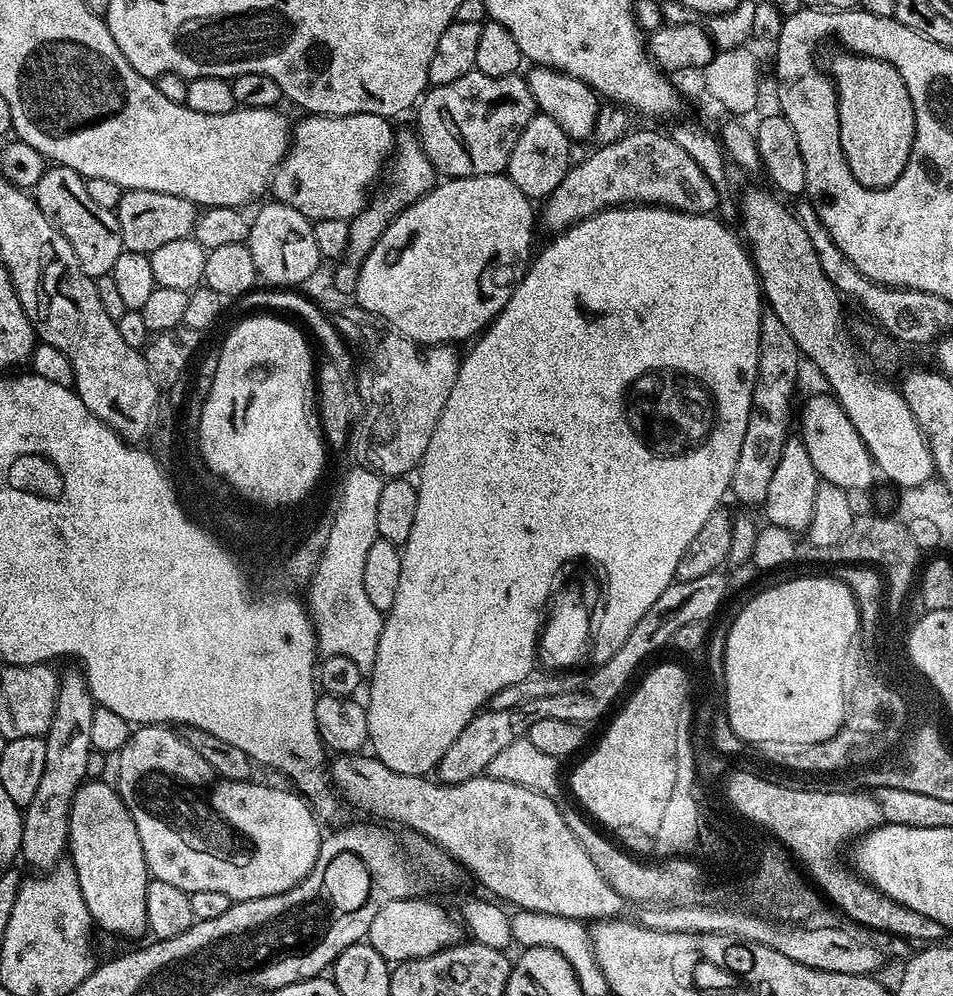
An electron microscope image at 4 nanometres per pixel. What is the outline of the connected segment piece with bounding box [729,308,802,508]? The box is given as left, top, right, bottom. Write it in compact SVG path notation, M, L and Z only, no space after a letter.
M772 309L761 311L759 322L759 356L755 374L755 386L751 396L751 412L747 419L746 435L743 438L739 460L735 463L734 474L729 484L730 494L744 506L761 507L770 488L775 467L781 458L789 434L790 410L794 386L802 353L793 335Z

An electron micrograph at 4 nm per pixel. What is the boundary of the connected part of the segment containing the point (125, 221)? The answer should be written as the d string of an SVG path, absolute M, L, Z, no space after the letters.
M133 188L127 189L121 196L124 197L114 204L114 211L127 251L151 254L158 250L158 246L166 246L166 242L178 242L178 238L189 238L195 233L198 206L194 202L174 194Z

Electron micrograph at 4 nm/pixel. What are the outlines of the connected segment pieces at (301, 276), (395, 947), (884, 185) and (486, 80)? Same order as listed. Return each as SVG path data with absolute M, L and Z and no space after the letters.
M271 202L265 208L260 208L256 212L256 217L251 217L248 225L248 239L246 241L250 254L254 258L256 275L261 281L267 282L272 286L296 286L303 280L308 280L316 272L316 267L322 264L322 257L318 250L318 245L314 243L313 221L303 216L296 208L291 208L279 202Z
M422 896L414 899L399 899L398 902L388 903L375 915L366 938L368 943L374 947L387 962L397 964L404 963L408 960L418 960L422 957L429 957L461 941L463 937L461 934L464 934L461 923L458 920L456 922L442 907L424 899L425 897Z
M855 53L842 54L833 60L831 75L839 106L836 148L840 148L844 172L860 192L892 192L908 172L904 156L908 156L908 140L913 140L915 124L909 92L889 63Z
M473 70L454 82L433 87L419 101L419 112L416 120L420 126L418 139L424 146L424 152L445 177L499 176L507 169L510 154L522 130L526 130L533 116L537 115L538 105L534 102L534 94L530 94L530 86L523 75L487 76Z

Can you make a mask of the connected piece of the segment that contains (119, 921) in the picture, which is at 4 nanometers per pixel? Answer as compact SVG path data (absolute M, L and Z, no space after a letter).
M81 784L72 799L72 813L68 819L68 848L71 862L78 874L78 882L82 886L82 898L86 898L86 906L93 921L99 925L101 923L116 936L140 936L143 932L147 933L150 873L146 854L142 850L134 818L113 785L111 788L108 784Z

